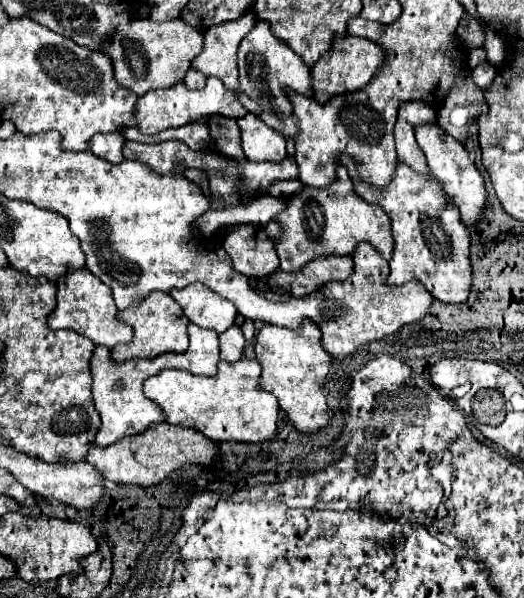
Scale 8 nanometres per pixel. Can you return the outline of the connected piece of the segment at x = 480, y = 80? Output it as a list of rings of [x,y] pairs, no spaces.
[[[484,61],[484,63],[480,63],[476,69],[472,69],[472,81],[474,81],[476,87],[482,89],[482,91],[488,91],[488,85],[492,85],[494,77],[496,77],[496,67],[490,65],[488,61]]]

